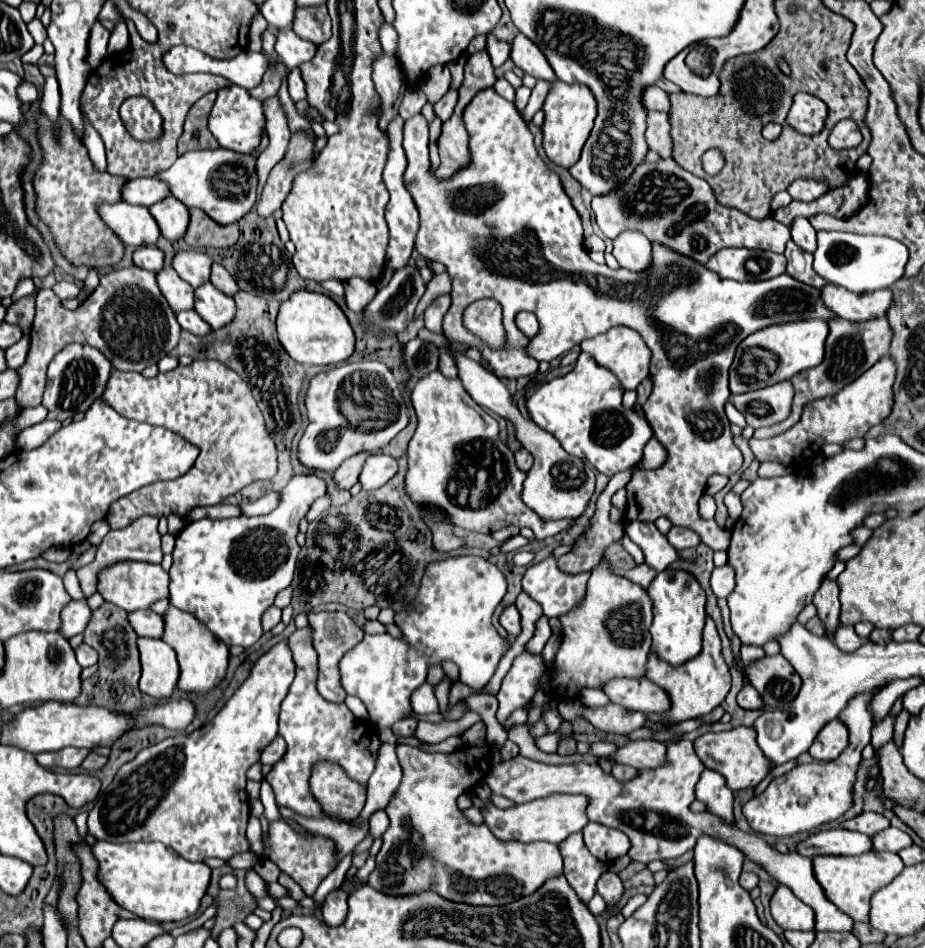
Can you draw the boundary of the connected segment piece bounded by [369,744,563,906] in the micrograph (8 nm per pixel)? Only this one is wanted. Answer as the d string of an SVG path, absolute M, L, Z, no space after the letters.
M397 746L399 764L403 768L403 782L393 800L385 808L391 826L383 834L383 846L377 854L377 866L369 876L369 886L385 894L409 894L421 892L421 888L433 888L441 896L457 902L469 902L477 906L503 906L533 894L549 878L563 874L563 860L559 848L551 842L503 842L491 834L487 826L467 824L457 808L457 798L471 786L479 784L489 770L489 746L459 748L451 754L429 754L411 746Z

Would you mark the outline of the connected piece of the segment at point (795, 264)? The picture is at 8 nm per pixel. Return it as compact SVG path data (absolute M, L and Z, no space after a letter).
M793 240L787 242L787 250L785 250L785 258L787 258L787 272L809 284L809 286L815 286L815 288L823 288L827 286L827 280L823 280L815 270L813 270L813 256L805 250L801 250Z

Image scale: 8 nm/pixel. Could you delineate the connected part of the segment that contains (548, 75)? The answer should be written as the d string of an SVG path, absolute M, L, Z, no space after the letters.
M517 34L517 38L511 44L511 60L515 62L515 66L519 66L525 74L535 76L537 80L547 80L547 82L555 82L557 76L553 72L553 68L549 66L545 54L539 50L537 44L533 44L527 36Z

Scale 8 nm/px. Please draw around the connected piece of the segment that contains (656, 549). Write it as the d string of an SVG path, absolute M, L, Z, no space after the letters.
M633 522L625 530L629 538L641 546L645 554L645 564L653 566L657 572L665 570L677 560L677 550L665 540L653 522Z

